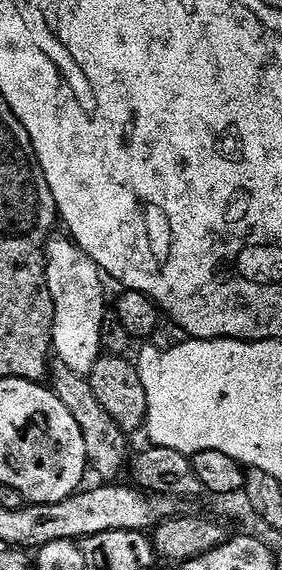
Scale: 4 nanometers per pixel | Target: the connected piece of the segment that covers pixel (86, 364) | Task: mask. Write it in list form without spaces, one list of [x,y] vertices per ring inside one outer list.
[[[54,238],[46,245],[46,277],[54,303],[53,355],[61,364],[68,366],[68,370],[89,377],[99,356],[103,355],[100,326],[108,314],[106,292],[102,289],[104,273],[73,240]]]

